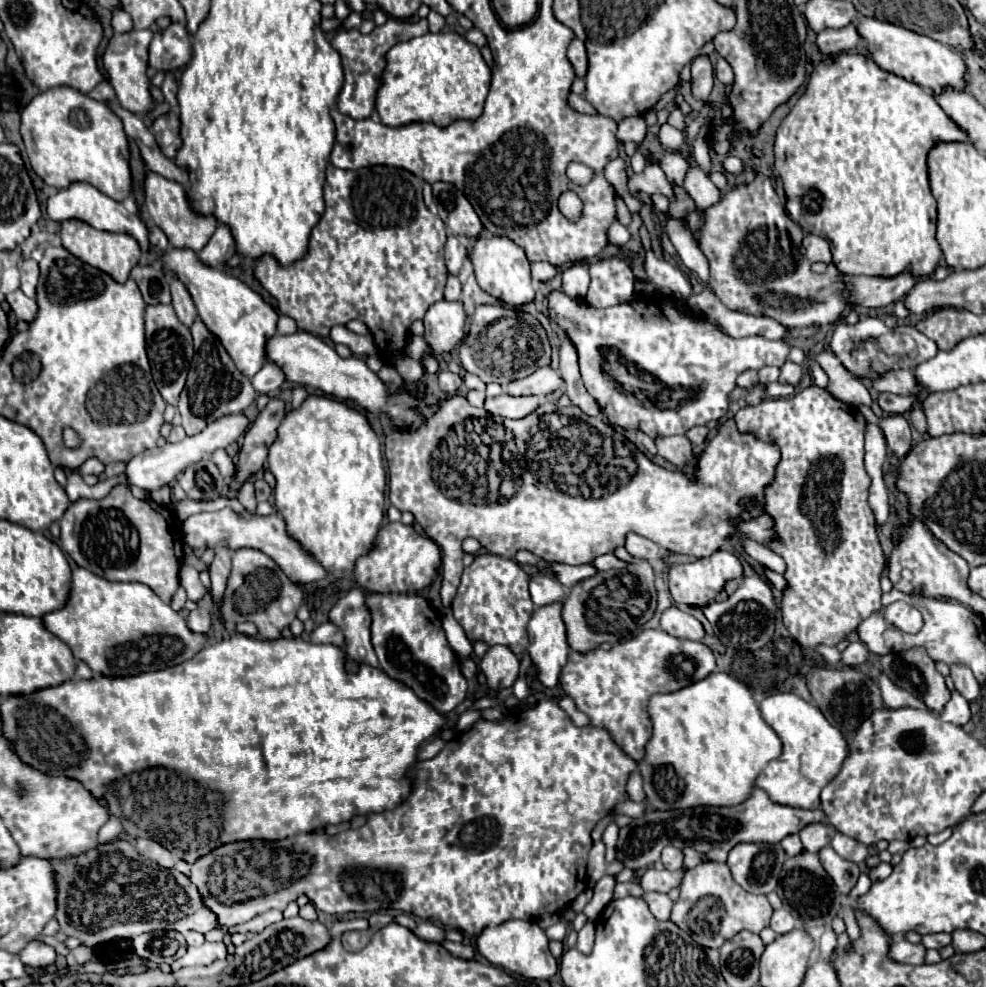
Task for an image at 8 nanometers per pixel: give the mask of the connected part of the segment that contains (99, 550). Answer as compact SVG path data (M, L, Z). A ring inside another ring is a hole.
M114 486L112 492L102 500L76 500L64 512L60 546L80 566L96 576L118 582L142 582L150 586L166 604L178 590L178 572L182 562L182 534L174 512L168 506L158 506L154 500L138 500L132 496L128 486Z

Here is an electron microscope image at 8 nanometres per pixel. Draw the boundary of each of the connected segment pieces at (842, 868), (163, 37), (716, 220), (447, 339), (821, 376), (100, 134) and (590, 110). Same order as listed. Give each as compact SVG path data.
M830 846L820 850L820 862L822 862L824 870L832 876L834 884L838 886L838 890L842 894L848 894L854 888L854 884L856 884L856 880L860 876L858 864L840 858Z
M170 24L166 30L154 34L150 42L150 66L156 70L176 70L190 62L192 40L184 24Z
M756 174L754 182L730 190L718 204L710 206L704 212L706 224L702 228L700 248L710 262L710 286L730 310L754 316L770 316L788 328L832 324L844 310L852 308L842 302L842 286L834 282L834 278L842 278L842 272L834 264L828 264L828 270L824 274L814 274L808 266L808 258L784 258L774 218L776 204L778 196L772 188L770 178L764 174Z
M440 300L432 304L424 316L426 326L426 342L432 354L444 354L452 350L464 338L466 312L462 310L462 302Z
M806 358L806 362L808 362L810 370L812 370L814 382L816 382L820 388L826 388L826 386L828 386L828 376L826 376L826 372L824 372L824 370L818 366L818 362L814 362L812 358Z
M70 86L50 88L38 94L22 112L22 138L34 172L52 188L66 188L72 182L88 182L106 196L114 200L124 200L132 194L132 174L130 174L130 150L128 138L122 130L122 120L110 110L106 102L98 102Z
M570 94L568 102L570 102L570 106L572 106L574 110L578 110L578 112L582 112L582 114L596 114L594 106L590 106L590 102L586 102L586 100L584 100L584 96Z

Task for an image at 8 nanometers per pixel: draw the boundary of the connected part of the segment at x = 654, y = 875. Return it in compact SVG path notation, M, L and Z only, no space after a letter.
M648 868L640 880L640 886L644 890L650 890L650 892L670 892L672 888L680 886L682 882L682 876L684 876L684 870L676 870L676 872L670 872L670 870L656 870L656 868Z

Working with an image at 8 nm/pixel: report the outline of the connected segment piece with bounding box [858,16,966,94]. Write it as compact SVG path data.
M858 18L858 32L864 40L868 40L868 48L870 48L870 56L872 60L888 70L894 72L896 76L902 76L922 88L930 88L934 94L942 94L942 90L952 88L952 90L966 90L966 64L960 52L952 50L946 44L940 44L928 36L910 32L902 26L894 26L890 22L880 22L874 18Z

